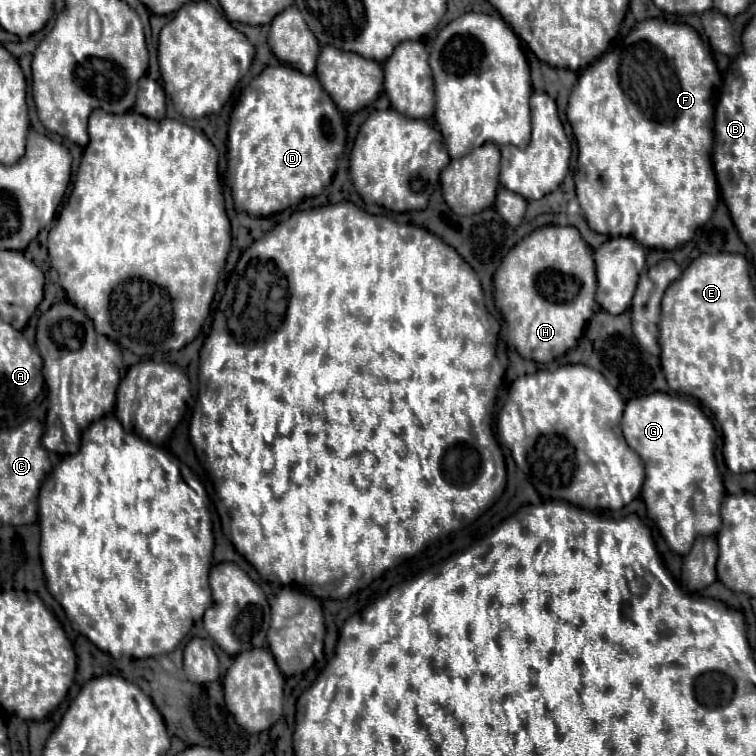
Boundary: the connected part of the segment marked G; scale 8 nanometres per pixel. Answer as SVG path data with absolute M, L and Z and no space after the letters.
M655 392L655 394L643 396L643 398L633 398L633 400L629 400L627 406L625 406L625 412L623 412L623 414L625 414L625 434L623 434L623 436L625 436L627 444L641 456L641 460L643 460L643 464L645 464L645 484L643 484L643 492L641 492L641 496L643 496L644 503L647 504L647 514L649 514L649 518L659 526L659 530L661 530L663 538L667 540L669 548L671 548L673 552L685 556L685 554L691 550L693 540L695 540L699 534L703 534L703 536L713 536L713 534L719 532L719 526L721 526L721 514L719 514L719 508L721 508L721 500L723 500L723 492L725 492L725 488L723 488L721 476L719 476L719 472L717 472L715 456L713 456L713 450L715 450L715 428L713 428L711 420L703 414L703 410L701 410L697 404L693 404L691 400L679 398L679 396L669 396L669 394L665 394L665 392Z

